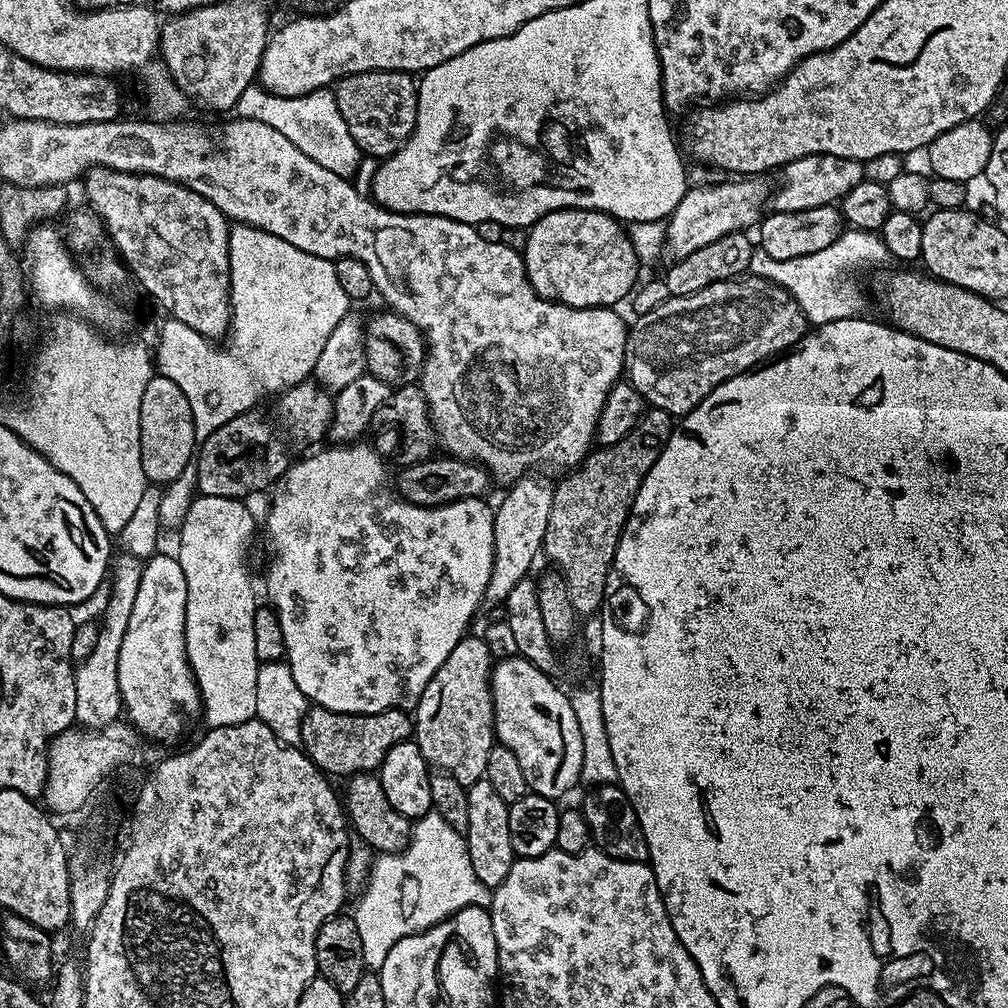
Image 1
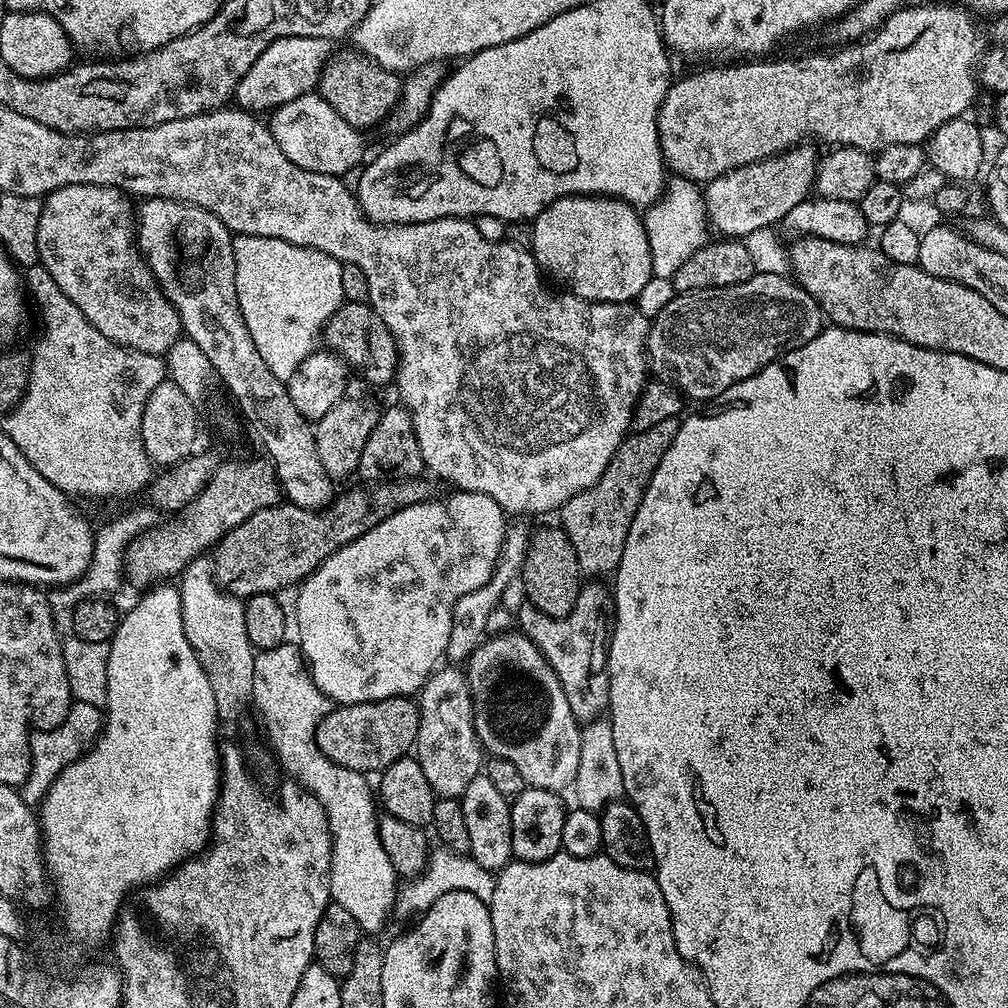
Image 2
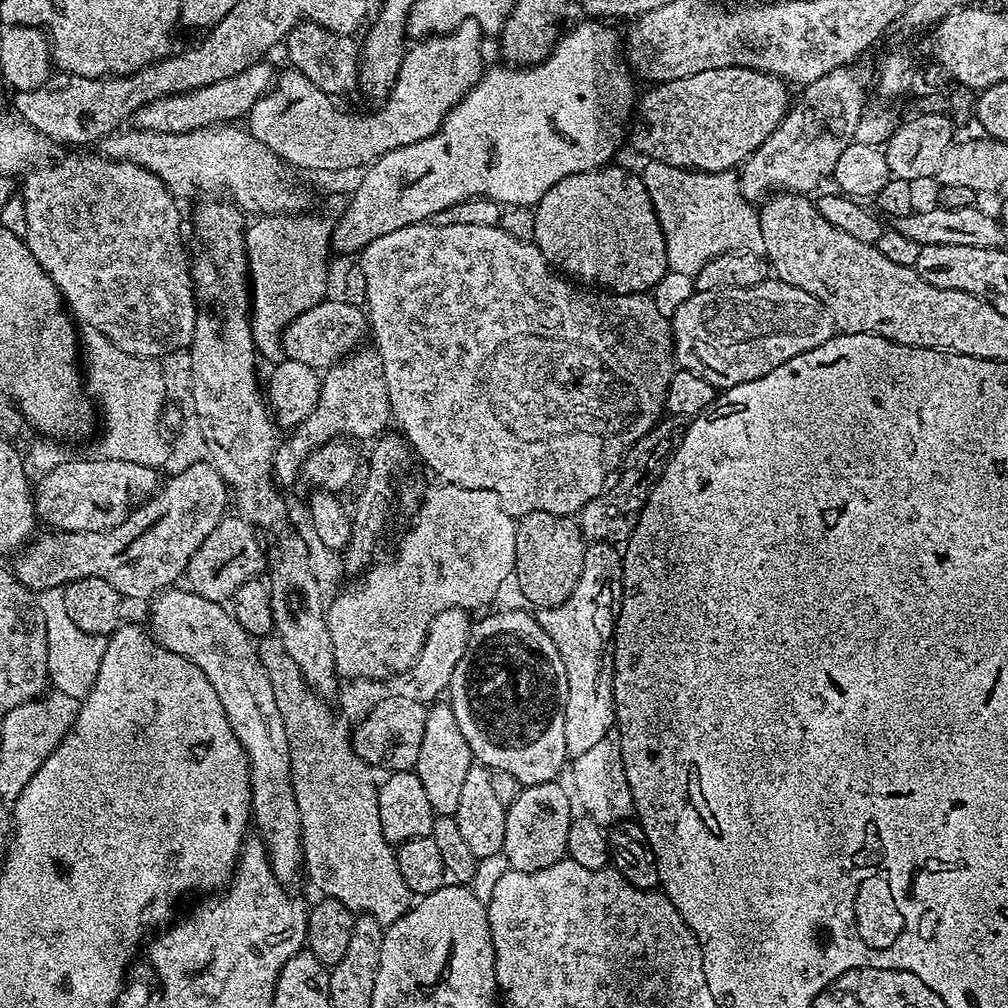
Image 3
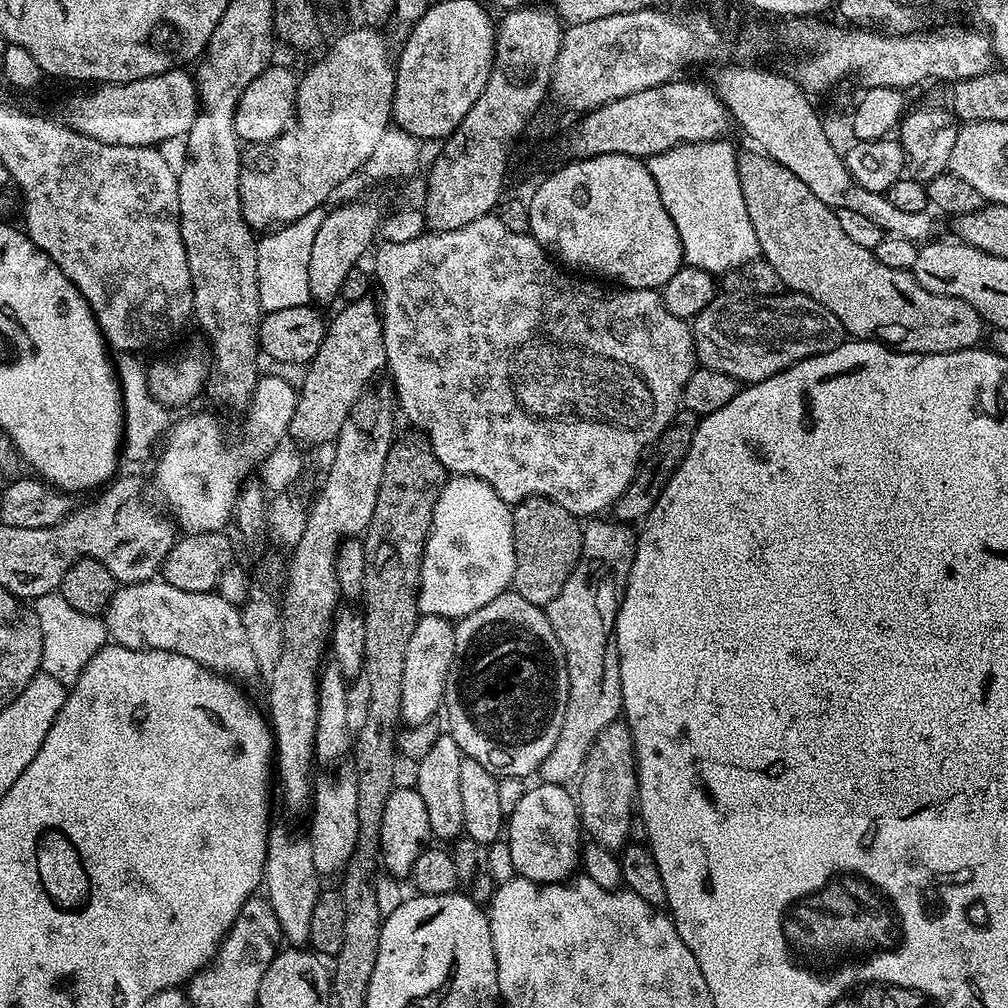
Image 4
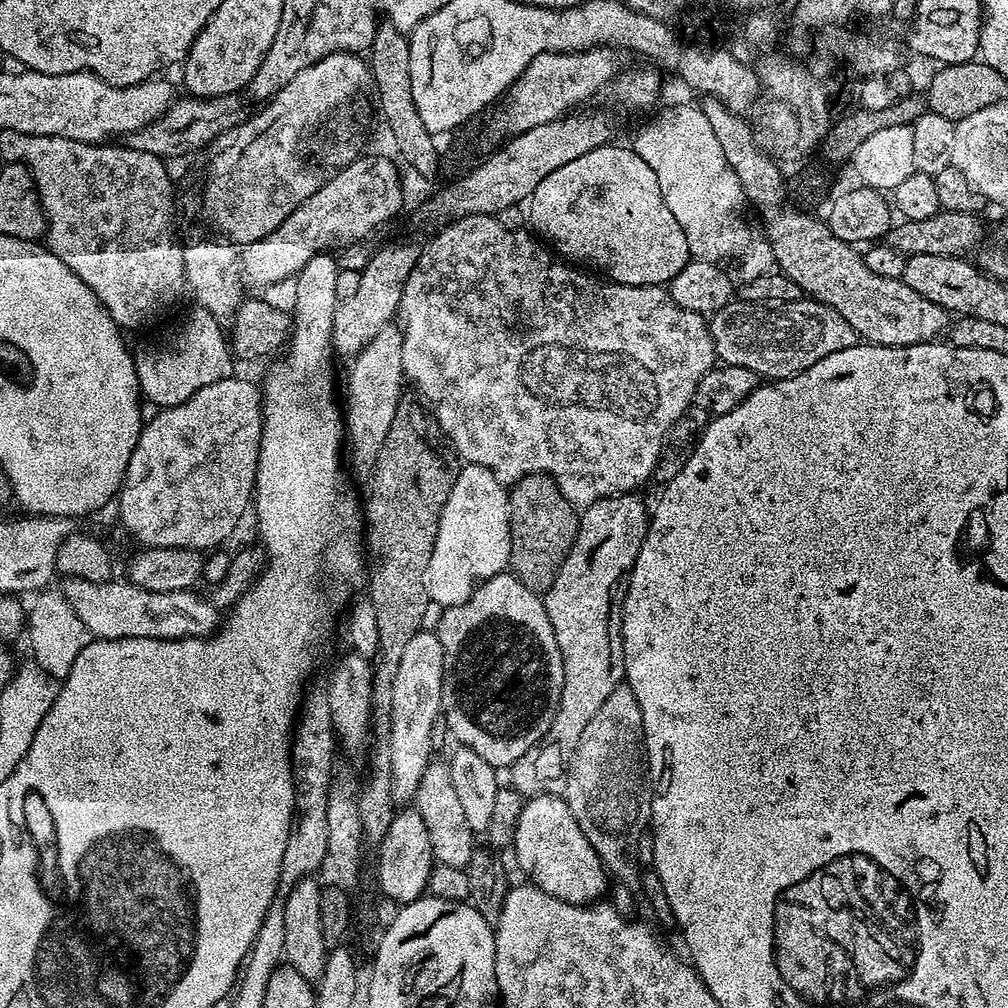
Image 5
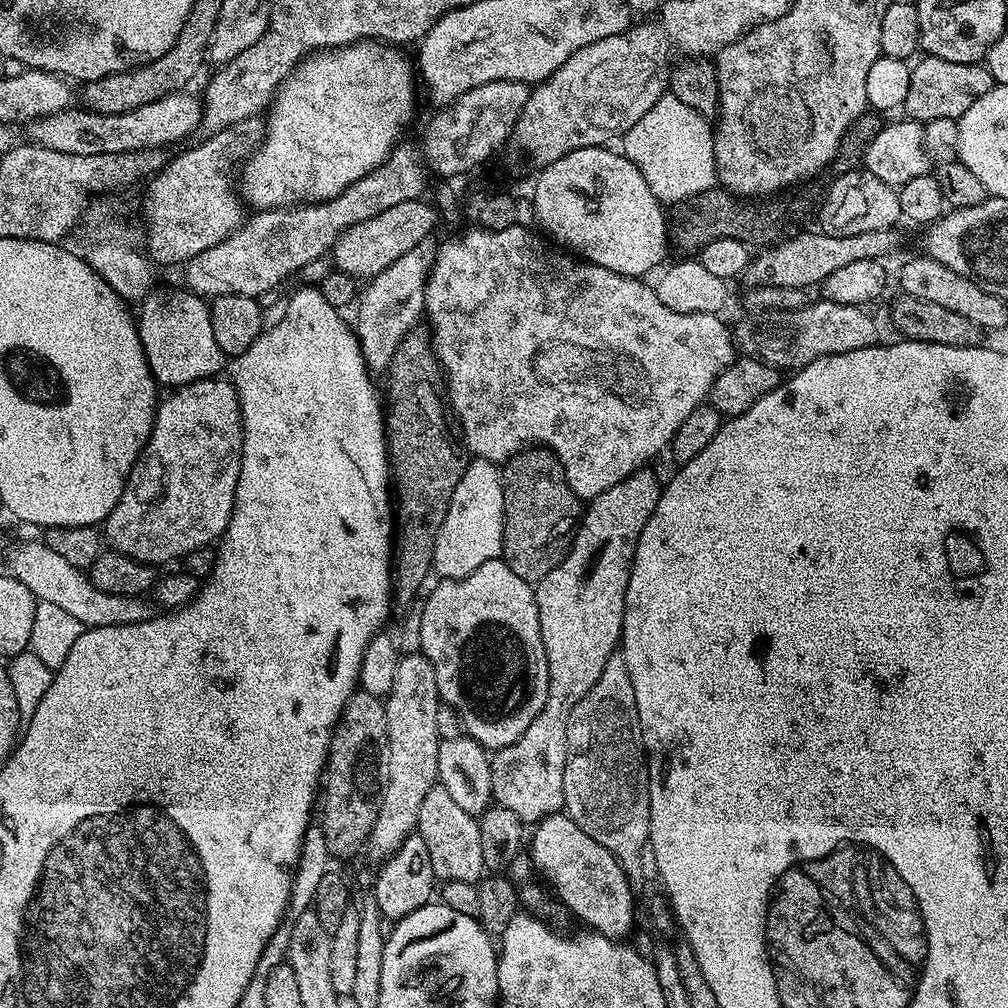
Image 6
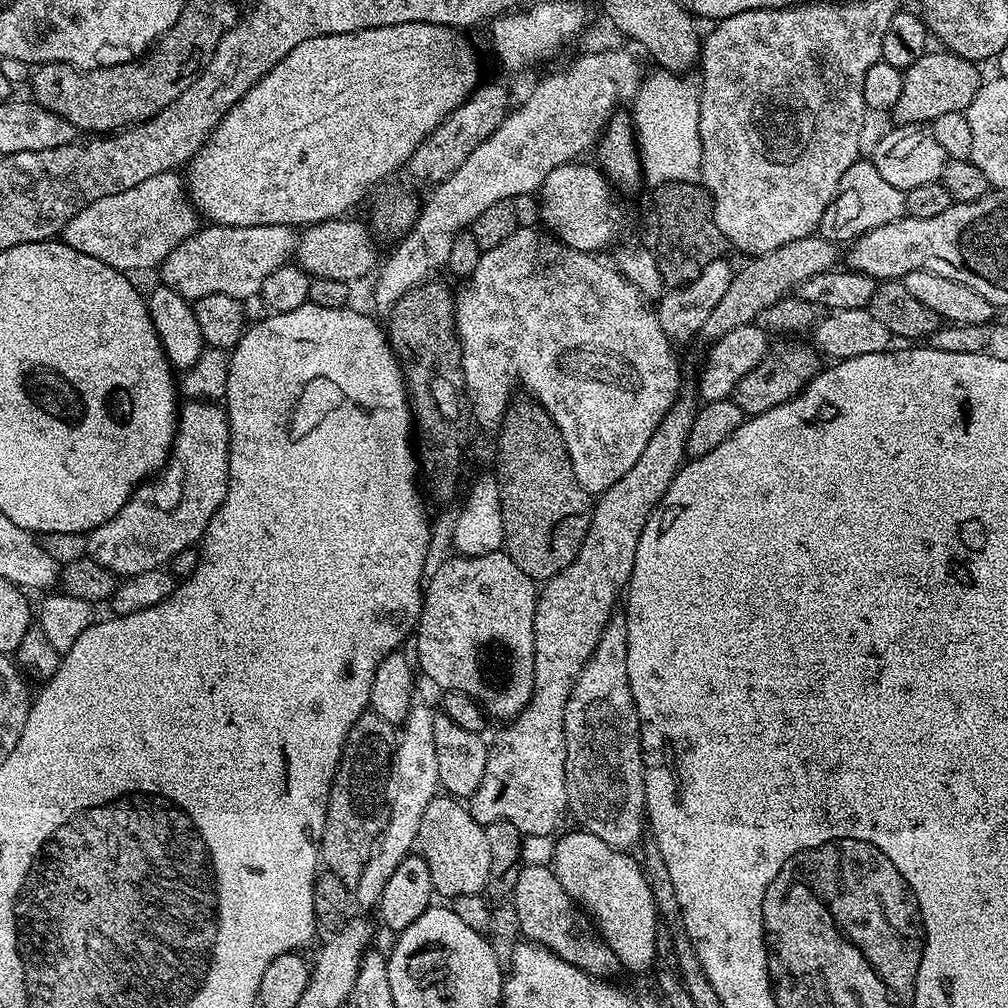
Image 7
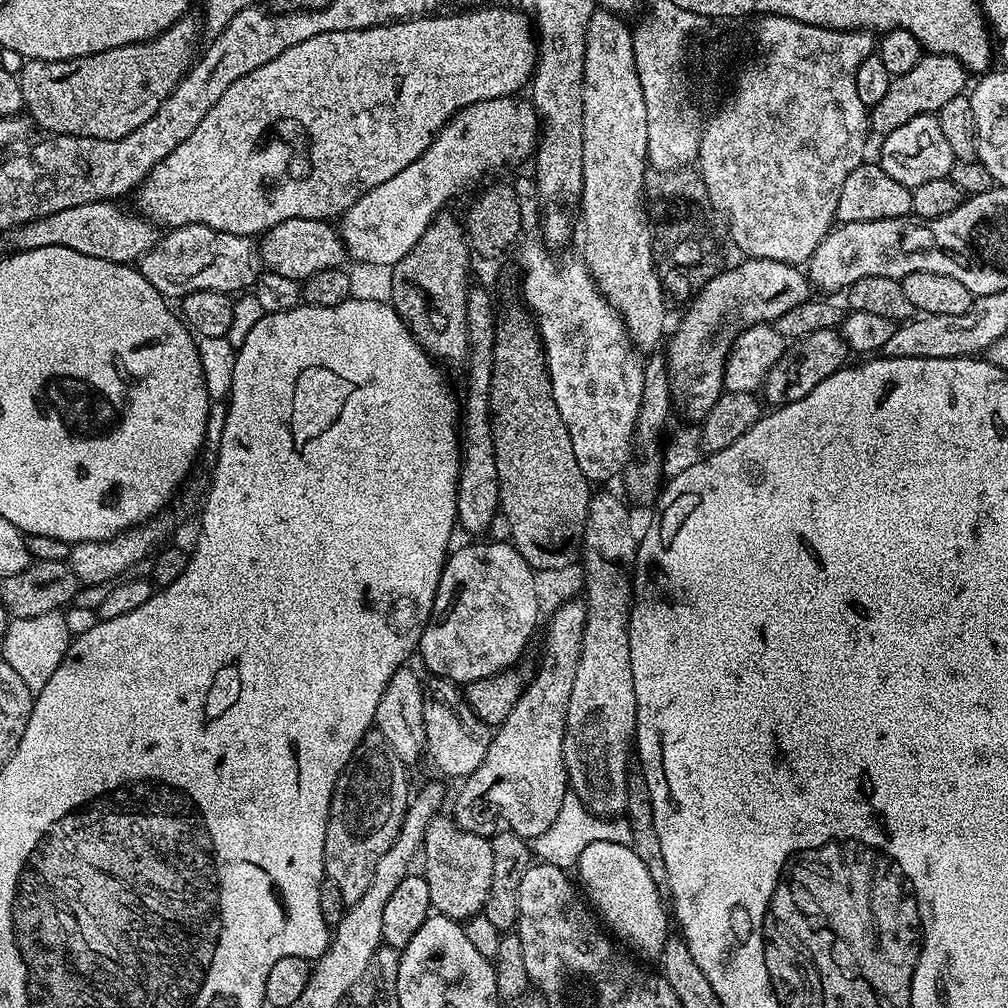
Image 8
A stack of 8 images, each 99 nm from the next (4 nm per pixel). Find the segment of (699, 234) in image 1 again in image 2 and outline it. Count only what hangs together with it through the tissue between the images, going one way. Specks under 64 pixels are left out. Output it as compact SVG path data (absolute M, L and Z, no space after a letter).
M801 142L795 148L790 148L786 152L770 160L759 160L753 164L747 164L741 168L730 170L718 178L707 181L703 189L704 208L708 211L708 223L713 229L716 228L721 237L743 238L754 234L754 230L762 230L779 225L798 202L809 199L816 183L816 166L818 155L812 149L813 145L808 142Z

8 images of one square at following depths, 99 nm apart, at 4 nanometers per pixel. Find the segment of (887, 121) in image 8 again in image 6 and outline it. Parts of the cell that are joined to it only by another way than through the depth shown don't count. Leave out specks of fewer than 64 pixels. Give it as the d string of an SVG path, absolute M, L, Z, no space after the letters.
M930 55L920 59L911 65L910 91L906 93L902 109L907 119L927 122L934 118L950 118L957 121L966 110L970 110L970 106L974 106L974 102L978 102L978 98L982 98L982 94L986 94L986 90L994 87L992 75L983 63L946 62L946 58Z

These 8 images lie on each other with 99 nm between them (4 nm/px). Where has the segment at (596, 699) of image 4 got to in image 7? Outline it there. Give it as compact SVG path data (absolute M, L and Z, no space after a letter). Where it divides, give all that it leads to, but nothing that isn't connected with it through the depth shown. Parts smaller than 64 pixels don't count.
M681 394L676 397L676 401L672 403L670 410L665 414L662 422L658 426L658 430L654 430L650 442L646 442L646 450L642 450L642 458L638 458L638 462L634 462L634 466L630 466L630 470L626 470L626 474L622 474L622 478L618 478L618 482L614 482L614 486L610 486L606 491L599 493L598 499L595 501L592 509L592 521L588 527L588 533L578 550L578 554L574 558L574 562L570 562L570 566L566 566L556 576L551 576L550 579L543 581L542 587L539 589L536 598L536 609L534 610L534 690L532 691L530 702L516 715L515 720L507 721L501 727L504 729L497 734L496 741L491 741L488 749L488 757L486 758L486 774L482 778L482 782L478 786L476 793L470 797L472 817L480 824L487 826L499 820L508 820L514 826L518 826L518 830L524 836L552 836L555 833L556 823L560 820L560 815L565 815L568 806L568 799L566 798L566 742L564 741L566 702L570 698L572 687L578 678L578 674L584 668L584 663L594 654L594 646L598 646L598 638L602 634L602 630L608 625L608 621L612 619L614 613L617 611L616 599L619 596L621 599L622 593L628 587L628 580L631 578L632 571L634 570L634 554L638 550L638 538L642 538L642 530L646 526L650 514L654 509L660 507L661 498L666 494L666 490L670 490L670 482L674 482L677 472L680 471L682 465L685 463L686 438L690 434L690 426L694 426L694 418L698 411L697 397L695 395L692 396Z

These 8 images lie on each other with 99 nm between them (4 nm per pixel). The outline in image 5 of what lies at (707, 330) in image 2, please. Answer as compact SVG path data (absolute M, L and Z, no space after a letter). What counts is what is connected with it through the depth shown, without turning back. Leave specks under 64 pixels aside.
M732 298L707 321L720 364L746 366L765 381L785 380L802 374L826 354L838 354L858 342L854 326L830 306L811 298L766 304Z

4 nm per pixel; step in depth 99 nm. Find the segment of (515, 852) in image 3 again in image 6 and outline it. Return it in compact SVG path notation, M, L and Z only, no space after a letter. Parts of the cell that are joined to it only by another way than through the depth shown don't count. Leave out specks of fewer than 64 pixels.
M563 811L544 817L533 828L536 829L530 832L532 867L537 873L544 872L545 878L552 883L555 899L584 923L581 925L611 940L623 941L636 920L636 896L632 893L633 881L629 880L614 854L610 854L606 846L598 846L598 842Z

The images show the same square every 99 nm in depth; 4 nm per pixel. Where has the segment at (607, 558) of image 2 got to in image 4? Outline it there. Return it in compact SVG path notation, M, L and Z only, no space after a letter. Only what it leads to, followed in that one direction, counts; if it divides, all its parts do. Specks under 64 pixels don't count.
M681 410L676 413L675 418L666 426L666 430L662 430L662 434L645 451L630 486L626 486L626 490L617 498L614 505L615 519L632 526L635 525L635 520L636 523L643 522L650 514L650 510L654 510L654 502L658 502L666 482L670 482L670 478L686 458L690 442L694 442L697 423L698 417L692 412Z

